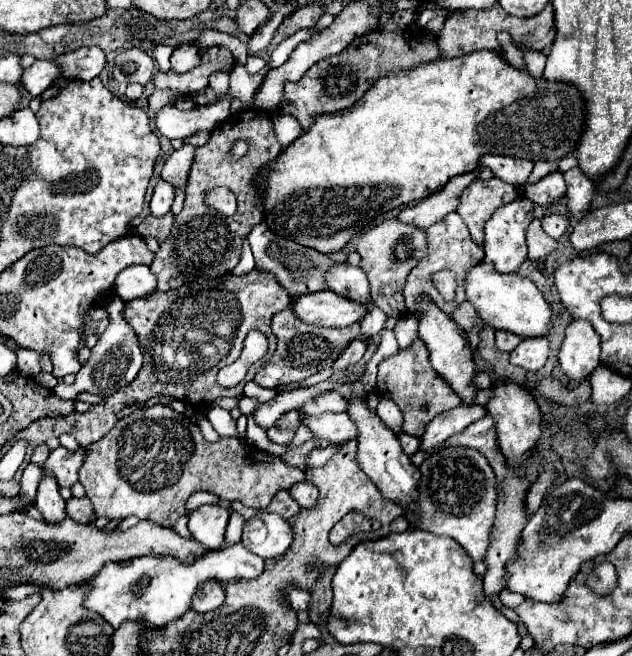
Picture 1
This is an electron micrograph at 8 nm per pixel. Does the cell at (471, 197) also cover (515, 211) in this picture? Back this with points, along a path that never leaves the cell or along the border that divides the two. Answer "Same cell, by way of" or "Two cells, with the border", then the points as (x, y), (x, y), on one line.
Two cells, with the border (483, 246), (485, 242), (485, 223), (491, 219), (492, 214), (498, 208), (504, 206), (504, 204), (509, 204), (524, 194)

